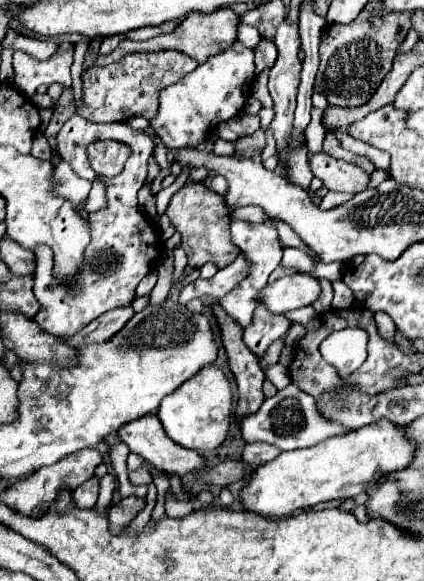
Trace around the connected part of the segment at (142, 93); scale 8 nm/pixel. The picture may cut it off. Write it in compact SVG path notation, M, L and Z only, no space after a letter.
M176 51L128 53L112 65L90 67L82 73L82 105L78 105L76 111L86 121L94 123L116 123L132 117L144 117L150 121L156 113L160 91L180 81L182 75L190 73L194 67L198 67L196 61Z

